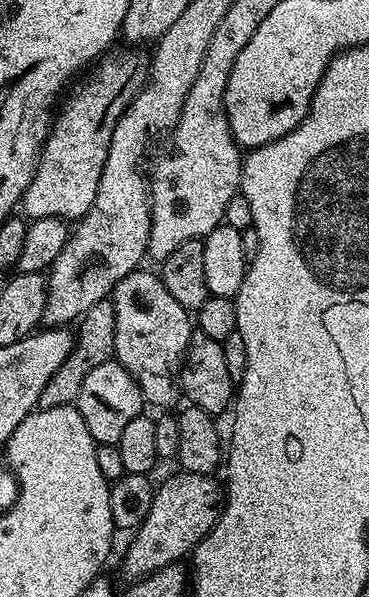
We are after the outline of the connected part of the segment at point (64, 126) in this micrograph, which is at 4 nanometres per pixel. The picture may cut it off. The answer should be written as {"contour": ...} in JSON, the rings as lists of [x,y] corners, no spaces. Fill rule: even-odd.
{"contour":[[[126,51],[130,52],[105,53],[85,75],[69,85],[66,105],[64,100],[51,123],[46,144],[38,156],[38,169],[20,201],[21,211],[30,220],[60,218],[77,222],[92,206],[114,127],[144,83],[144,68],[138,65],[134,53],[137,51]]]}

